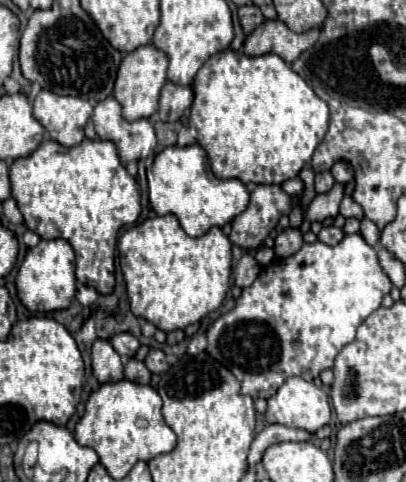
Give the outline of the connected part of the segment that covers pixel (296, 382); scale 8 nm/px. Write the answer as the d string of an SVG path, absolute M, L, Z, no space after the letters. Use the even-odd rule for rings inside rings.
M289 377L279 391L267 399L267 411L265 411L267 423L281 423L291 429L305 429L307 433L315 433L323 425L331 421L331 407L329 407L329 395L317 387L315 383L305 381L303 377Z

